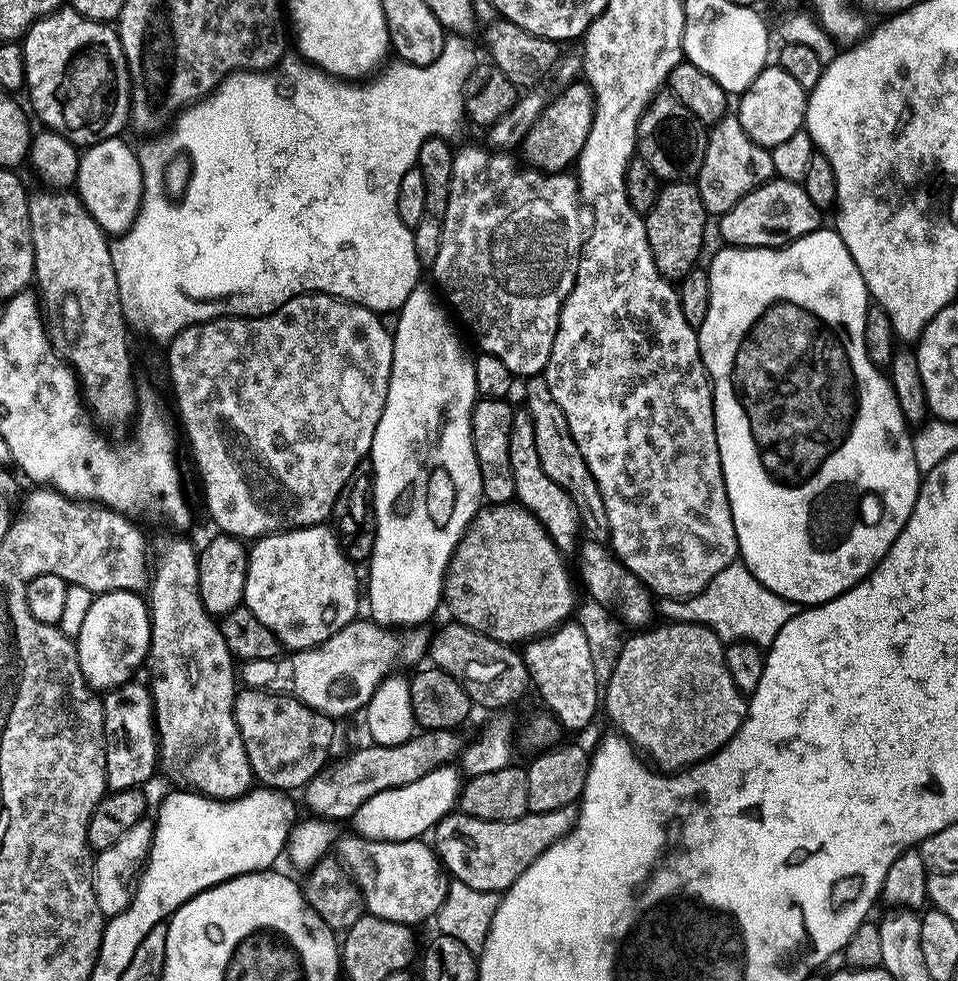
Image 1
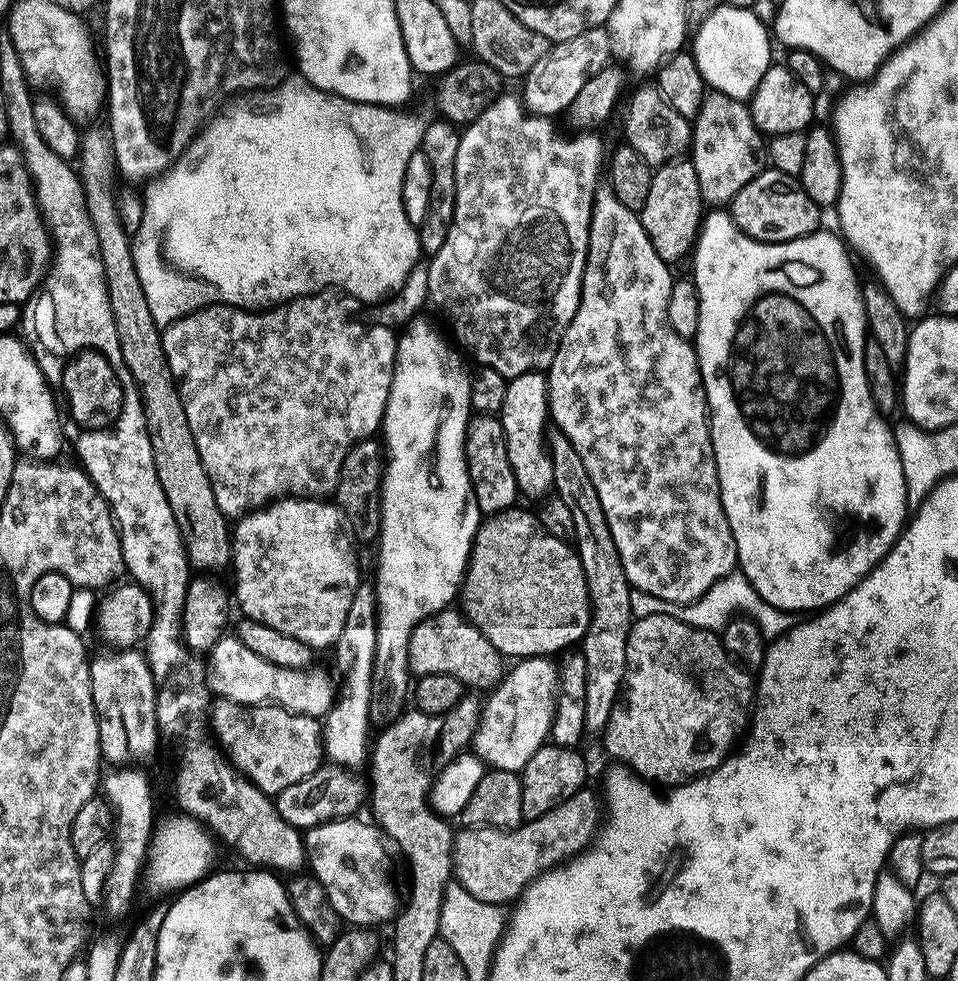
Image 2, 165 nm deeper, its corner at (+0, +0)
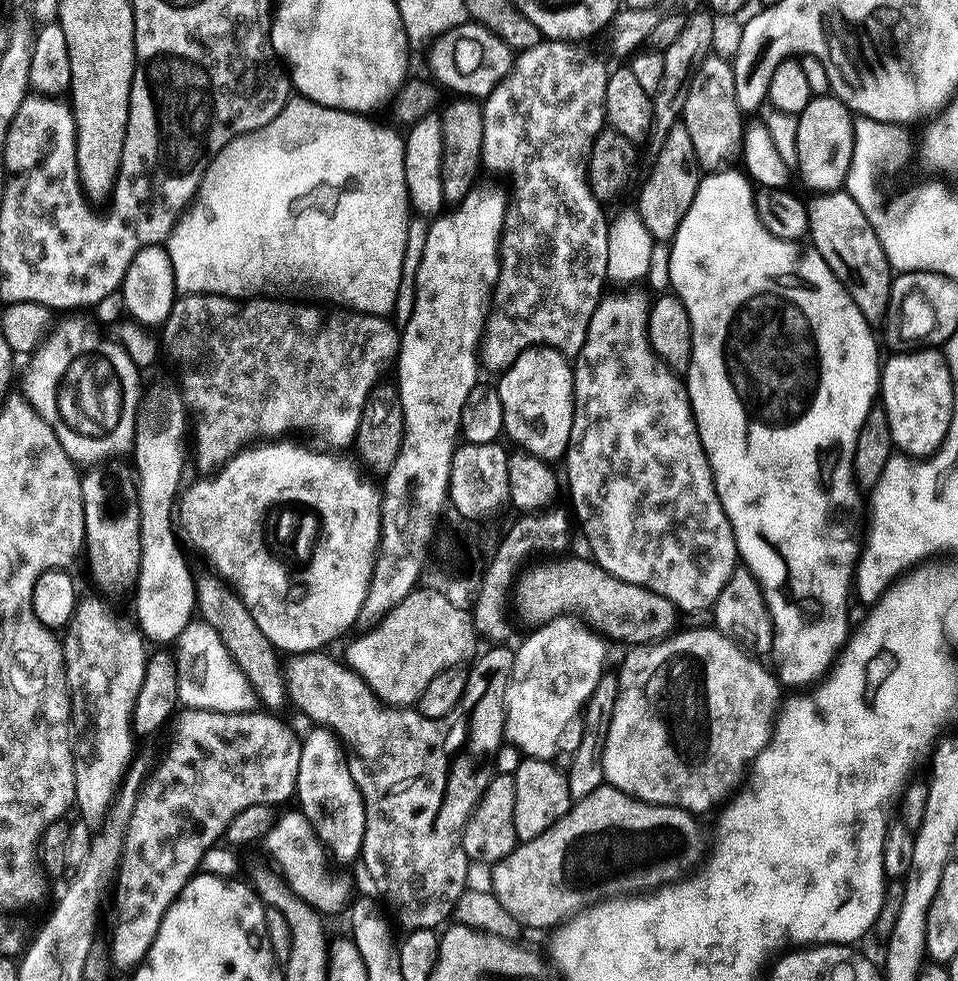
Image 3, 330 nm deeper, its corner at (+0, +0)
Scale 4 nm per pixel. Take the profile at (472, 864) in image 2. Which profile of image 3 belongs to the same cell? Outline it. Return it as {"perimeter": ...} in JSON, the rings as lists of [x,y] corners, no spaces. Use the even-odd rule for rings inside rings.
{"perimeter":[[[601,786],[586,798],[575,801],[572,809],[552,828],[547,828],[538,838],[517,843],[506,858],[491,865],[492,884],[490,891],[506,906],[506,910],[525,929],[548,928],[559,925],[569,915],[570,897],[562,882],[562,857],[566,846],[574,843],[577,833],[588,832],[592,829],[605,829],[609,825],[624,828],[649,828],[657,824],[680,824],[687,828],[690,813],[680,809],[679,812],[664,812],[664,804],[655,804],[652,808],[640,808],[640,800],[635,796],[624,800],[624,792],[611,786]],[[552,924],[552,925],[551,925]]]}

